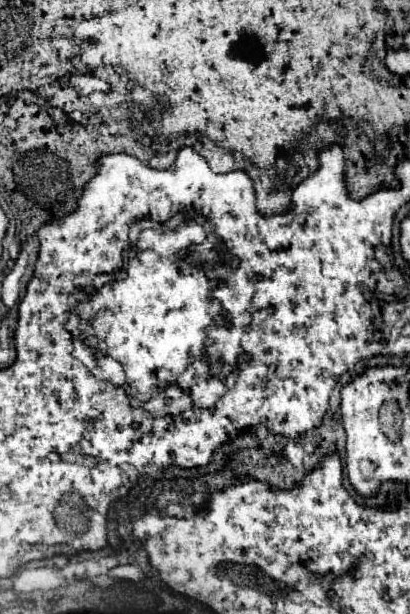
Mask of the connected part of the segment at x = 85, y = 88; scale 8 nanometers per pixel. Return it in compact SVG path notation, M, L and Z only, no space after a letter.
M73 75L71 85L81 93L81 95L89 95L93 91L107 91L109 85L97 77L89 77L89 75Z

